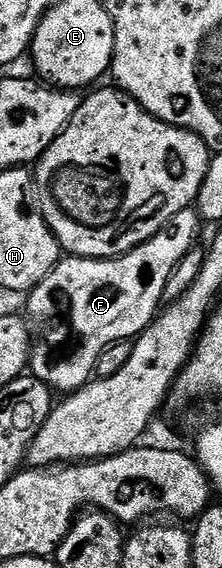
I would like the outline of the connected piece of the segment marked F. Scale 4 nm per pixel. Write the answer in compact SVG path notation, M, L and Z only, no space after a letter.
M190 206L175 214L171 223L165 225L150 240L131 249L127 254L110 260L92 260L71 255L62 258L55 270L51 270L51 274L47 274L47 278L43 278L43 282L39 282L39 286L27 296L29 312L34 320L32 323L37 323L45 331L46 340L46 344L41 344L38 348L36 345L32 349L32 375L48 384L50 389L58 393L61 391L61 394L72 394L94 379L103 350L113 344L132 341L153 323L162 307L161 299L165 296L165 287L168 286L173 271L180 266L181 259L196 246L201 227L203 221L196 207Z

